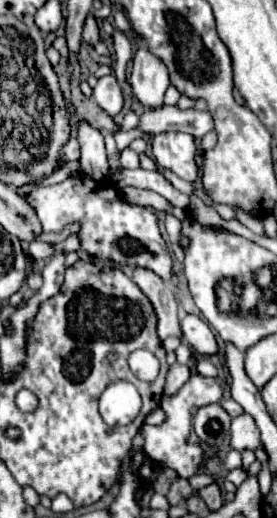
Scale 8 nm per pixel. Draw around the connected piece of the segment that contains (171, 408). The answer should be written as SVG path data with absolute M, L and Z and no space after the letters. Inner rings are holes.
M192 374L188 382L172 396L164 396L160 408L166 412L166 420L158 426L142 424L142 436L144 436L144 448L142 452L154 460L162 468L172 468L178 478L190 478L194 476L200 466L206 460L206 452L198 442L190 442L190 432L192 432L192 408L206 406L212 402L222 400L222 386L214 378L206 378L202 374Z

